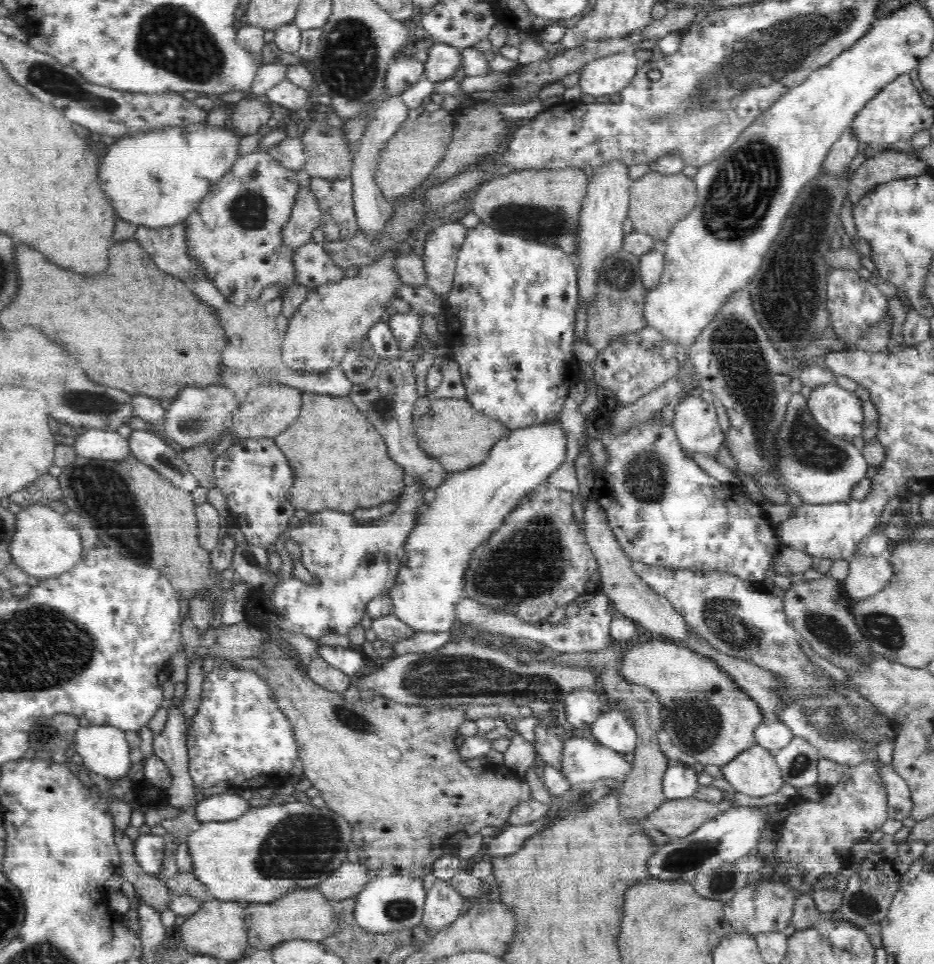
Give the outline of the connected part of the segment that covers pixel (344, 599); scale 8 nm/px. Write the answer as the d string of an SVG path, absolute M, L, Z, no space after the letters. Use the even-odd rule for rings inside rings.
M414 478L398 500L398 508L384 520L360 523L353 514L324 510L308 516L300 527L283 534L273 545L273 550L280 555L283 563L278 572L279 584L273 589L272 595L257 591L258 596L268 598L272 612L278 616L269 625L306 635L316 641L329 631L346 635L352 626L364 618L366 607L374 597L390 593L402 564L403 545L415 528L418 508L424 504L424 481ZM289 540L300 545L300 562L318 580L316 586L292 576L293 560L285 548Z

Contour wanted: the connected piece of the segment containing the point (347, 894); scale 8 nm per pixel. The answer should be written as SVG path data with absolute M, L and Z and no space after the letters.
M347 860L320 883L320 891L329 900L341 901L356 897L368 880L369 874L362 863Z

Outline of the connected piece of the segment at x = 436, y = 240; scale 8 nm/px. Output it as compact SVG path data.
M460 220L447 221L432 229L426 236L424 255L426 269L424 290L432 290L439 297L451 288L456 270L457 254L468 228Z

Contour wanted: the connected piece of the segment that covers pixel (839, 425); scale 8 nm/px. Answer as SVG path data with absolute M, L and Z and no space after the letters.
M838 384L818 385L807 399L811 415L818 426L848 443L862 434L862 403L854 392L848 392Z

